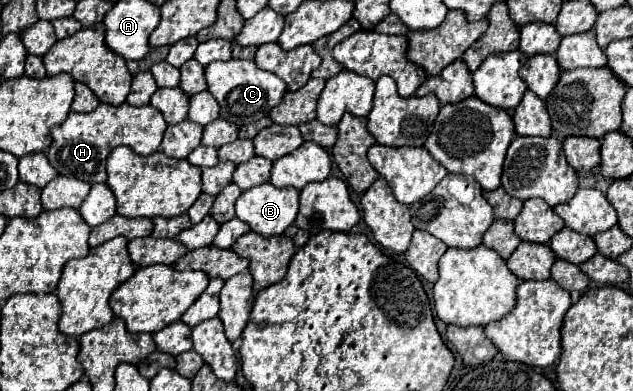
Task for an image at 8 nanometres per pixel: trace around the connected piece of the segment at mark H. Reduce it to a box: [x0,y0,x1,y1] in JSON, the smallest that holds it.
[45,102,167,184]

